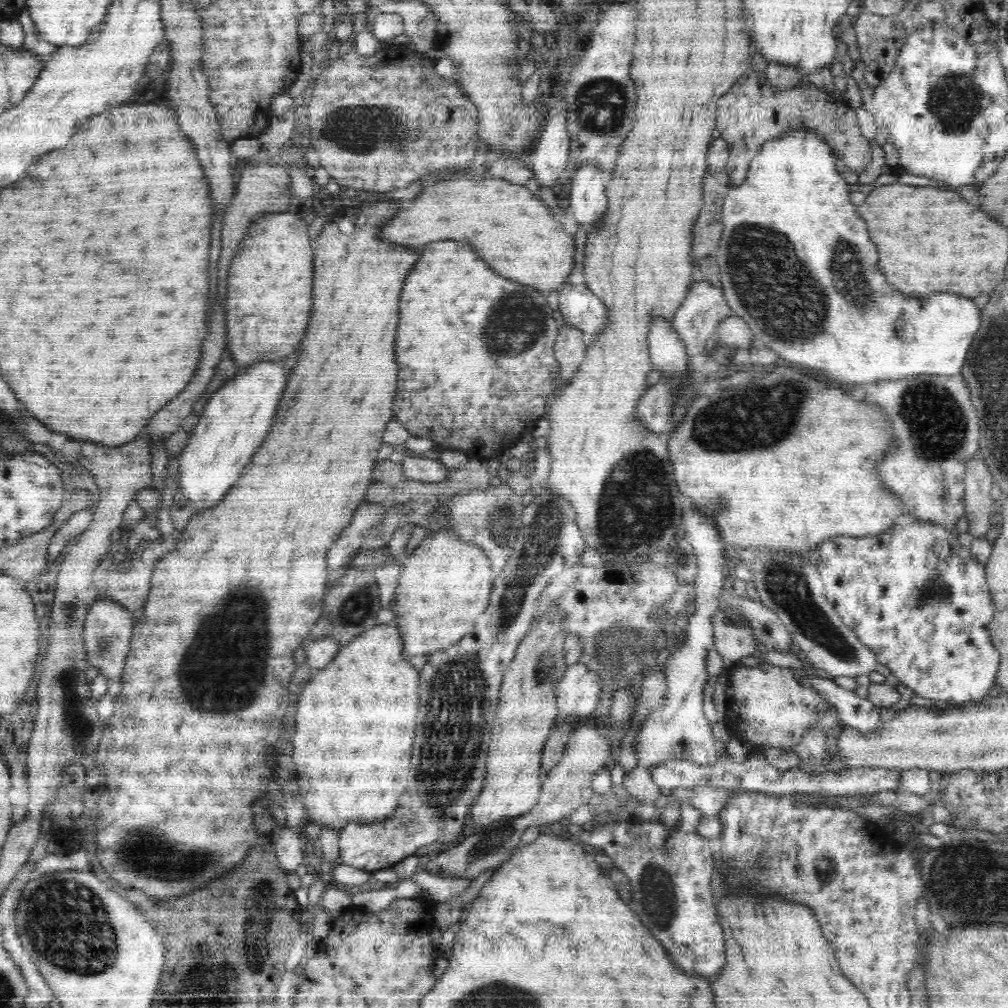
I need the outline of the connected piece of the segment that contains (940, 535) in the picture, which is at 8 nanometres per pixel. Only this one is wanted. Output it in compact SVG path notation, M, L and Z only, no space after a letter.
M914 521L904 528L884 531L877 535L861 537L833 536L824 539L816 546L820 558L817 563L823 585L825 586L825 596L840 615L842 622L846 626L853 628L862 644L869 648L878 659L880 664L884 664L890 669L892 676L896 676L901 684L905 684L913 690L917 696L929 698L930 700L945 700L954 704L964 704L976 699L985 699L989 696L989 691L995 688L997 672L999 671L999 652L995 649L990 638L988 624L994 616L994 604L988 592L986 584L985 565L978 563L976 558L960 543L956 532L949 531L944 527L930 521Z

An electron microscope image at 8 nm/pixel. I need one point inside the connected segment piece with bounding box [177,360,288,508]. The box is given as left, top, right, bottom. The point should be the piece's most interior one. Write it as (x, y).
(236, 419)

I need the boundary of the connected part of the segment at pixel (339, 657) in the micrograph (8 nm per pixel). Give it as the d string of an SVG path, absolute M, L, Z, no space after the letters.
M376 625L354 636L324 668L314 671L298 698L292 754L298 766L296 776L304 812L310 814L313 824L340 830L356 814L366 820L384 820L398 810L400 798L414 786L410 754L418 712L418 685L419 671L402 656L402 638L394 626Z

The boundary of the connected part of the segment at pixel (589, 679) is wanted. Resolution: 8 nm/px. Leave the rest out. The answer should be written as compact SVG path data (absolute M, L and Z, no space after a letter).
M584 663L570 665L556 684L559 720L590 716L600 697L600 675L588 670Z

